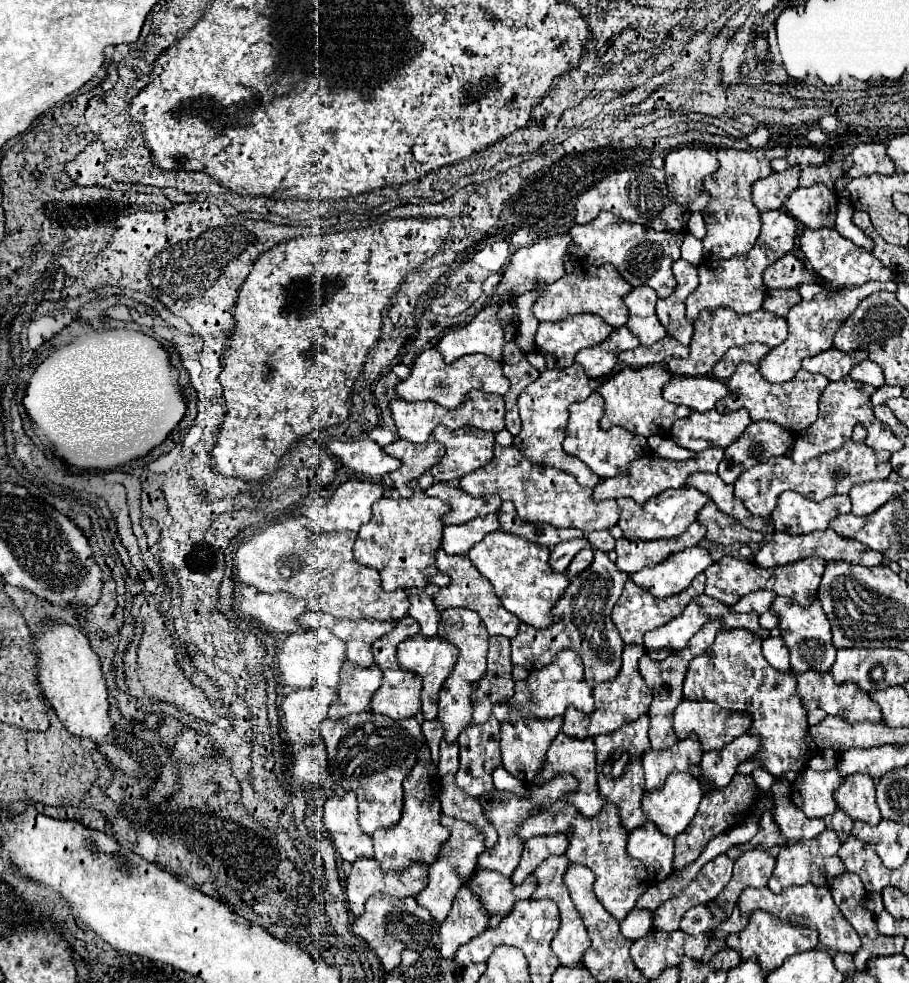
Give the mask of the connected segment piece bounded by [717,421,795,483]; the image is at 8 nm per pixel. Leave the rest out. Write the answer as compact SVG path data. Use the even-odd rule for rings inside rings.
M753 421L747 431L725 449L725 457L719 463L719 477L725 483L733 483L747 469L771 459L785 455L793 445L795 435L771 421Z

